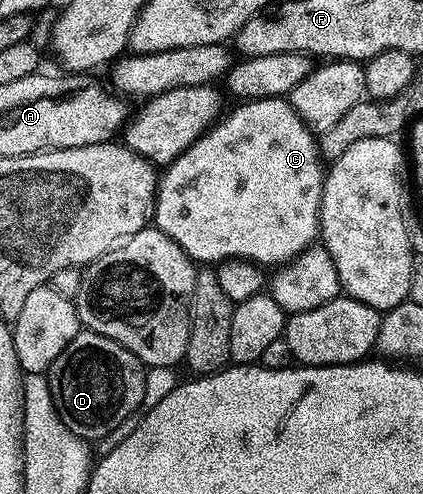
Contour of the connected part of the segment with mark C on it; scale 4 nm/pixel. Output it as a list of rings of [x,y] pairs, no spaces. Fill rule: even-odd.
[[[287,97],[263,98],[253,102],[241,101],[227,114],[228,111],[219,120],[213,122],[205,130],[202,137],[194,140],[194,144],[190,144],[190,148],[186,148],[173,162],[163,167],[156,187],[155,229],[162,231],[166,236],[170,236],[170,240],[174,240],[174,244],[182,247],[188,253],[189,258],[197,264],[219,264],[229,260],[243,260],[254,262],[261,268],[269,268],[268,266],[283,267],[311,247],[317,241],[320,233],[320,201],[324,192],[324,175],[326,173],[320,143],[317,135],[308,129],[308,125],[300,118]]]

